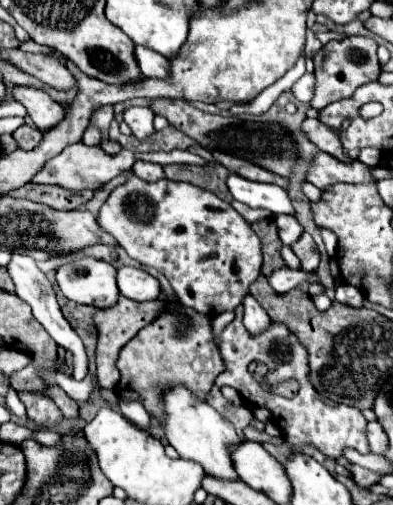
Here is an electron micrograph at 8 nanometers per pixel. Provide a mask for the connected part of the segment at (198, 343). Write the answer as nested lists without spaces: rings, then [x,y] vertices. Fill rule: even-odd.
[[[165,295],[165,299],[169,303],[165,305],[157,321],[151,321],[147,327],[143,327],[137,337],[133,337],[133,341],[129,341],[121,349],[117,359],[121,381],[115,393],[143,403],[147,413],[157,419],[161,417],[161,391],[167,385],[189,385],[189,389],[193,389],[197,397],[205,399],[215,377],[221,373],[221,369],[225,369],[221,351],[213,341],[211,317],[185,307],[173,295]]]

